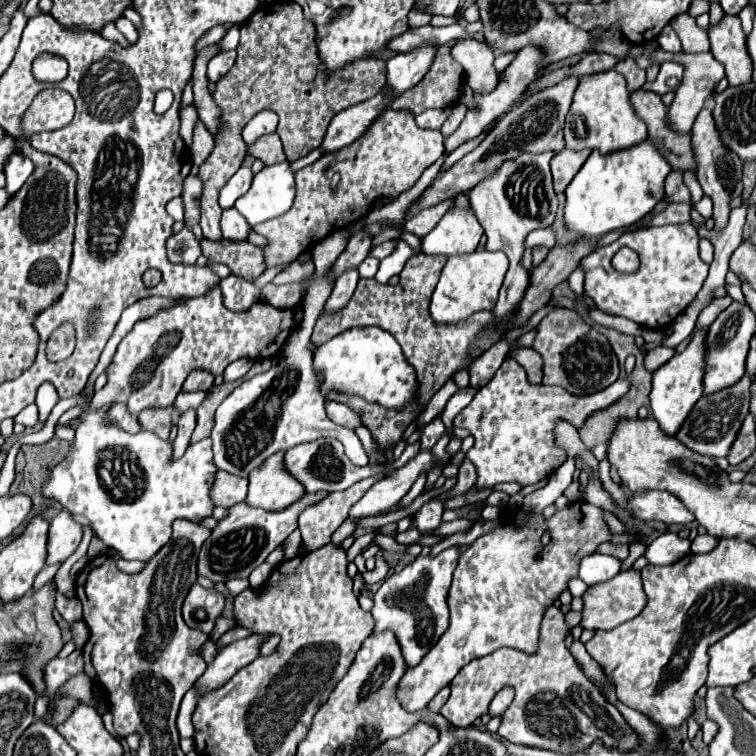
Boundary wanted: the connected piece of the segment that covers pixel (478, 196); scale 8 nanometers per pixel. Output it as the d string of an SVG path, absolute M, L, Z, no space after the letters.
M541 152L541 154L523 154L515 160L503 162L493 174L485 176L477 186L469 190L469 202L473 212L477 214L481 226L485 228L487 234L487 250L501 250L507 254L511 266L505 276L503 288L499 292L499 300L495 304L495 324L489 326L487 334L483 334L475 346L473 346L473 356L483 354L495 340L497 332L495 328L501 322L501 316L507 318L517 306L519 300L523 298L525 288L529 286L529 272L521 268L519 260L523 254L523 240L525 236L535 230L535 228L547 228L553 224L555 212L557 212L557 198L553 192L553 182L551 182L551 170L549 170L549 160L553 158L555 152Z

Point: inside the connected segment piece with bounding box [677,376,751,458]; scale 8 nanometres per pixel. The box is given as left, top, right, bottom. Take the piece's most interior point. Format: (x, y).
(710, 429)

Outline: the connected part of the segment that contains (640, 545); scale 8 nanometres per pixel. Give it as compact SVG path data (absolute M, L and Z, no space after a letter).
M633 541L629 545L629 556L623 561L623 566L621 571L631 569L633 563L645 552L646 544L642 541Z

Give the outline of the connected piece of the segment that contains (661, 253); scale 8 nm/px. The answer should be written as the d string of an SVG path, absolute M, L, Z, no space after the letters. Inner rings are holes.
M667 224L667 226L651 226L651 228L627 232L617 242L591 252L591 256L585 256L579 262L579 268L583 268L583 272L585 272L585 294L595 300L599 310L613 314L613 316L625 316L641 326L655 328L655 330L669 326L675 320L675 316L679 316L695 300L695 296L701 290L701 286L707 278L707 272L709 272L709 264L705 264L699 256L699 236L697 236L697 228L693 224ZM623 246L629 246L639 252L641 268L635 274L621 274L611 264L611 258Z

